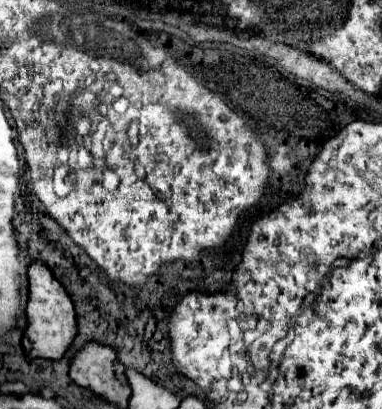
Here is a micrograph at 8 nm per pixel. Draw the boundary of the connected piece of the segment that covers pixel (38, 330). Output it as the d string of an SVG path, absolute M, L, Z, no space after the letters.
M33 261L27 269L29 277L29 301L27 301L27 327L25 335L31 341L31 357L43 357L43 359L61 359L67 347L71 345L73 337L77 335L77 323L75 323L75 311L73 303L63 289L63 285L53 277L47 265L41 261Z

